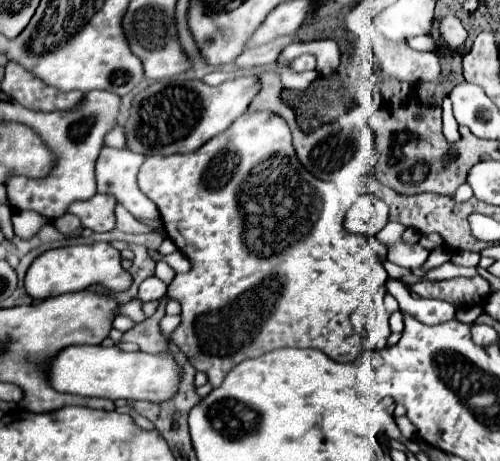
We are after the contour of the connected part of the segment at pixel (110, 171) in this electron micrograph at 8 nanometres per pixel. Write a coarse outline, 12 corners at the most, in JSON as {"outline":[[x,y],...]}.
{"outline":[[104,145],[98,193],[112,195],[136,219],[160,221],[138,187],[144,155]]}

